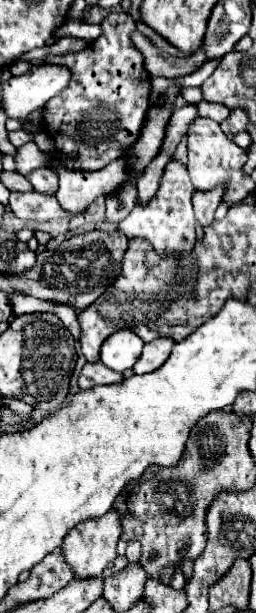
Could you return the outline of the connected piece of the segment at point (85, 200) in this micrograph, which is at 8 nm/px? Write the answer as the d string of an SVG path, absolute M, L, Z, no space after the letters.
M119 158L95 172L73 172L63 166L53 166L59 174L57 200L61 208L77 212L85 210L97 196L107 196L127 180L127 160Z

